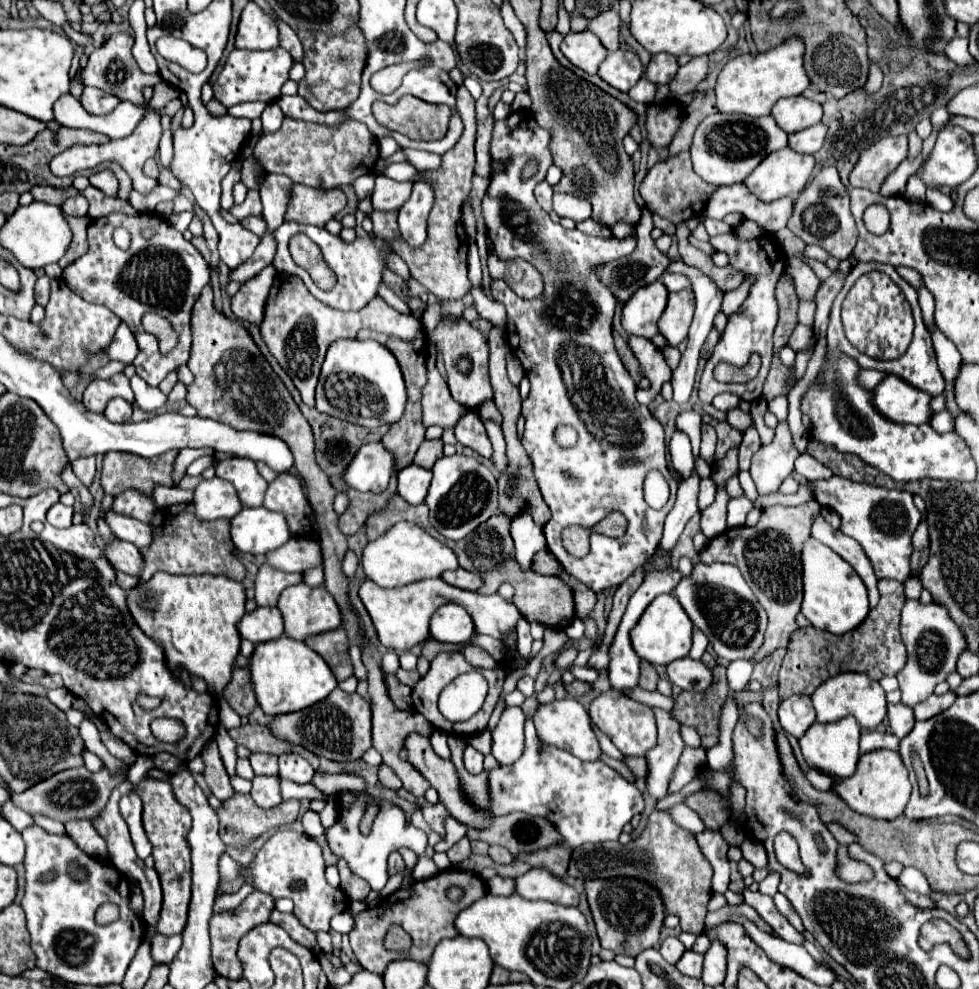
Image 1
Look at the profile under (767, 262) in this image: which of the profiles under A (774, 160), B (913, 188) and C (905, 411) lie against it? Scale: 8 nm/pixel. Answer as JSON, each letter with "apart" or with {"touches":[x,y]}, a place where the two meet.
{"A":"apart","B":"apart","C":"apart"}

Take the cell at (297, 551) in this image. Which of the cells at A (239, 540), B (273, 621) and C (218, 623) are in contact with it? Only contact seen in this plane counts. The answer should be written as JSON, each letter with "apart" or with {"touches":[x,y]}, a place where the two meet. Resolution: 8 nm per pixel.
{"A":{"touches":[277,547]},"B":"apart","C":"apart"}

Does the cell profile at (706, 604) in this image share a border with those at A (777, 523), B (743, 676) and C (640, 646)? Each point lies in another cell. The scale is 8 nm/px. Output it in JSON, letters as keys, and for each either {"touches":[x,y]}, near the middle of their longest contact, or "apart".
{"A":{"touches":[752,591]},"B":{"touches":[741,658]},"C":{"touches":[683,609]}}

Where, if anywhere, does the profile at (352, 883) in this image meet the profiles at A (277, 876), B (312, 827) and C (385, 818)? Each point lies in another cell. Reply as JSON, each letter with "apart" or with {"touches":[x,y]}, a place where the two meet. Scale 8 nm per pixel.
{"A":{"touches":[346,894]},"B":"apart","C":{"touches":[356,874]}}

